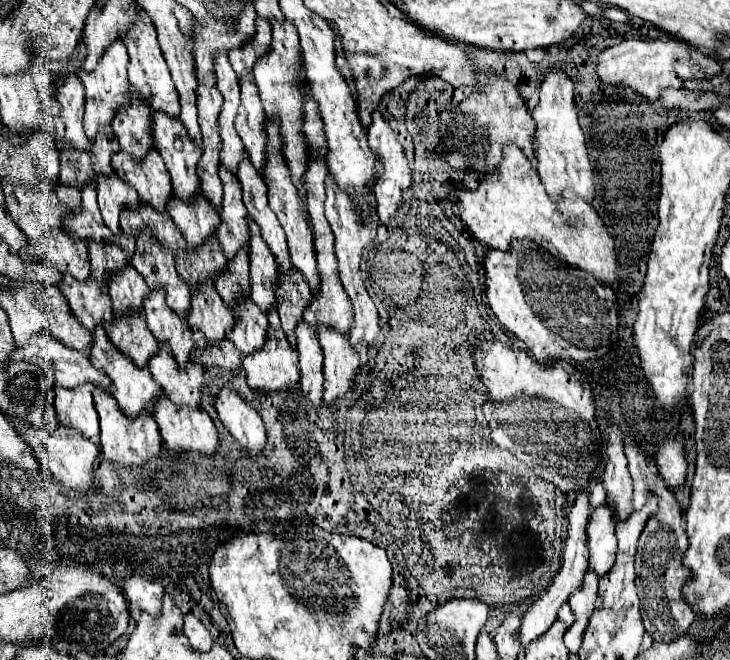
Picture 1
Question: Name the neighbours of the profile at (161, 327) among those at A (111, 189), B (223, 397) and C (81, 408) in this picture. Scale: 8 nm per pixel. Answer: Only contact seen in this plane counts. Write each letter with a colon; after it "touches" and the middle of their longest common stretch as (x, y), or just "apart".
A: apart
B: apart
C: apart

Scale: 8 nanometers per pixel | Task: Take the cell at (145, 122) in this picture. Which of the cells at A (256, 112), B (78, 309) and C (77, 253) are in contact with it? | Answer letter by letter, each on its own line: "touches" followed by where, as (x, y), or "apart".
A: apart
B: apart
C: apart

